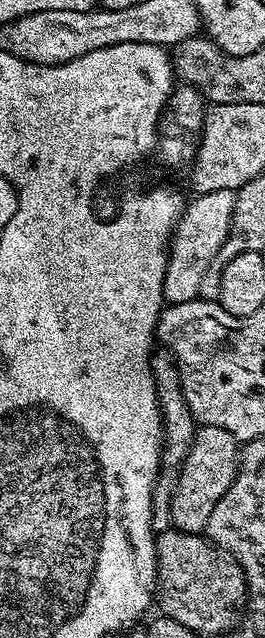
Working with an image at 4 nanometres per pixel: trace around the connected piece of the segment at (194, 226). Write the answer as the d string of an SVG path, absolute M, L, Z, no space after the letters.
M222 190L208 194L195 194L184 205L175 229L171 231L171 240L167 252L167 267L163 281L163 296L168 303L192 302L199 297L201 280L205 280L205 272L209 264L213 264L213 256L225 244L231 232L231 217L235 207L235 191Z

